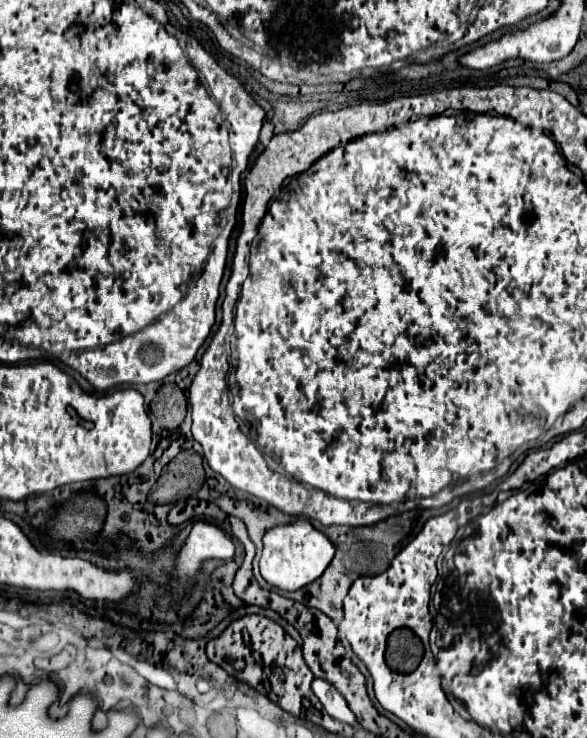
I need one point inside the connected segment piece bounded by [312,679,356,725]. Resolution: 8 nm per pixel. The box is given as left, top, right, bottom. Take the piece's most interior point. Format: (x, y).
(333, 702)

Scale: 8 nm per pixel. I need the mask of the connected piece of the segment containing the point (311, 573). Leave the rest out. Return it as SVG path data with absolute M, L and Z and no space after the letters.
M298 519L290 525L274 527L264 535L260 573L270 585L282 591L298 591L300 587L318 579L328 567L328 563L332 561L332 557L334 557L334 545L320 531L316 531L308 521Z

